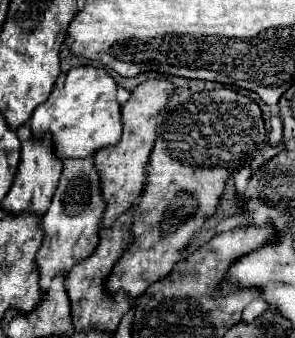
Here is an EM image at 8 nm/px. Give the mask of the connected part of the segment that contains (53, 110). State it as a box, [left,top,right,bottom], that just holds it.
[31,64,123,158]

